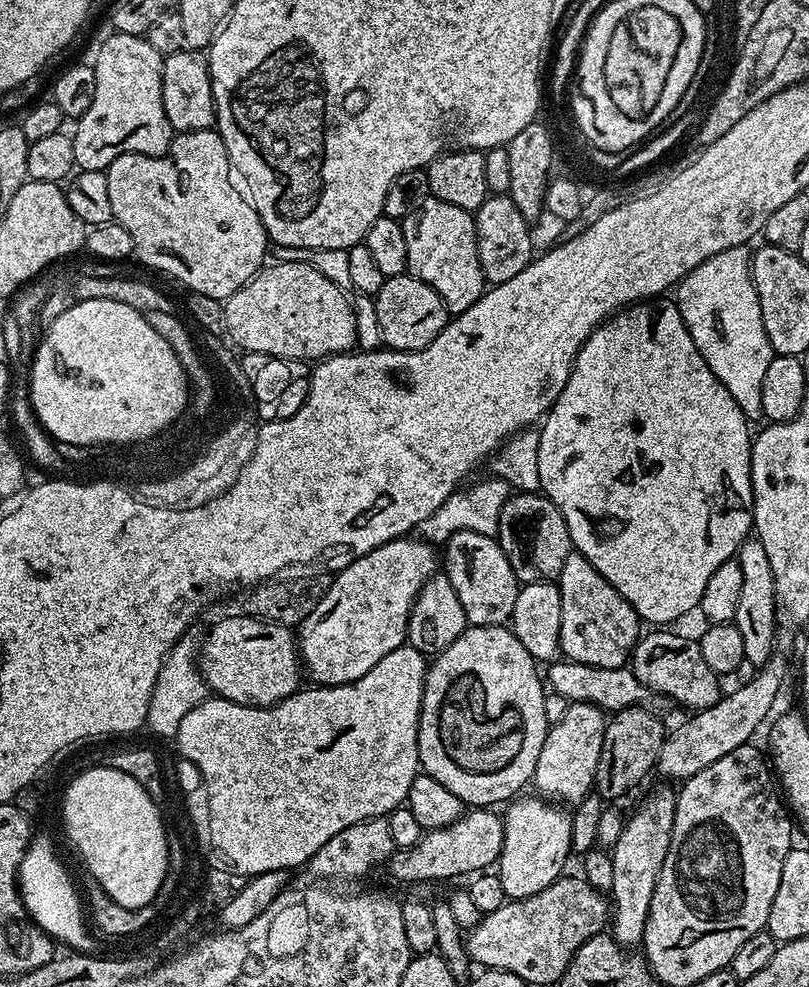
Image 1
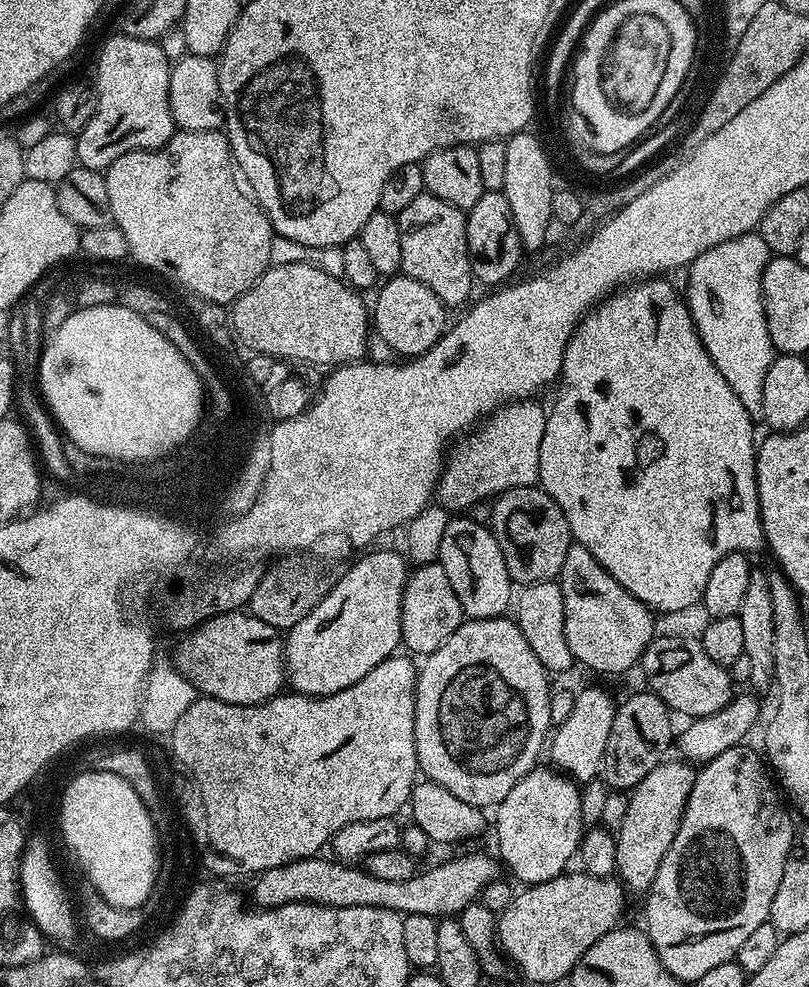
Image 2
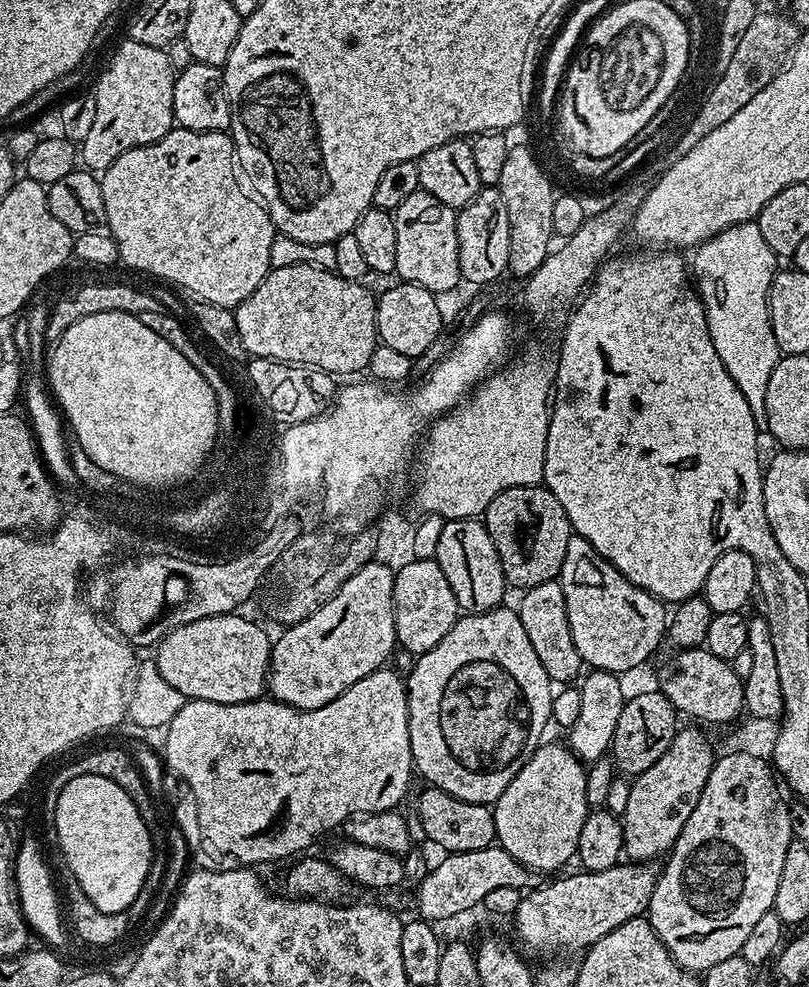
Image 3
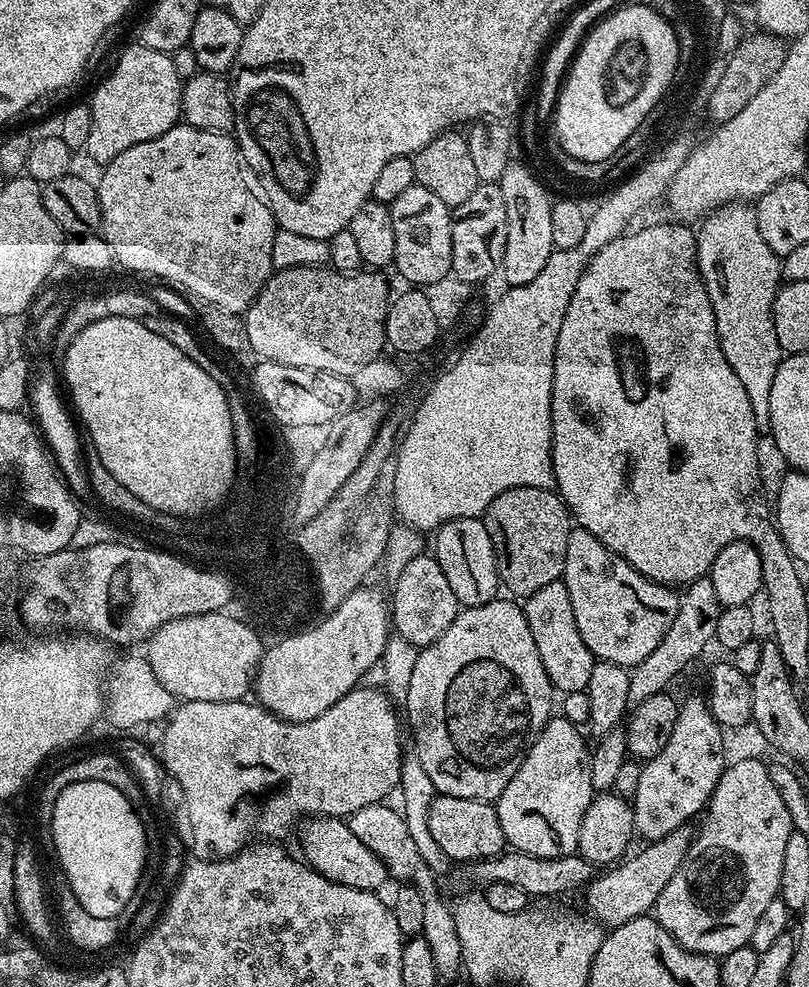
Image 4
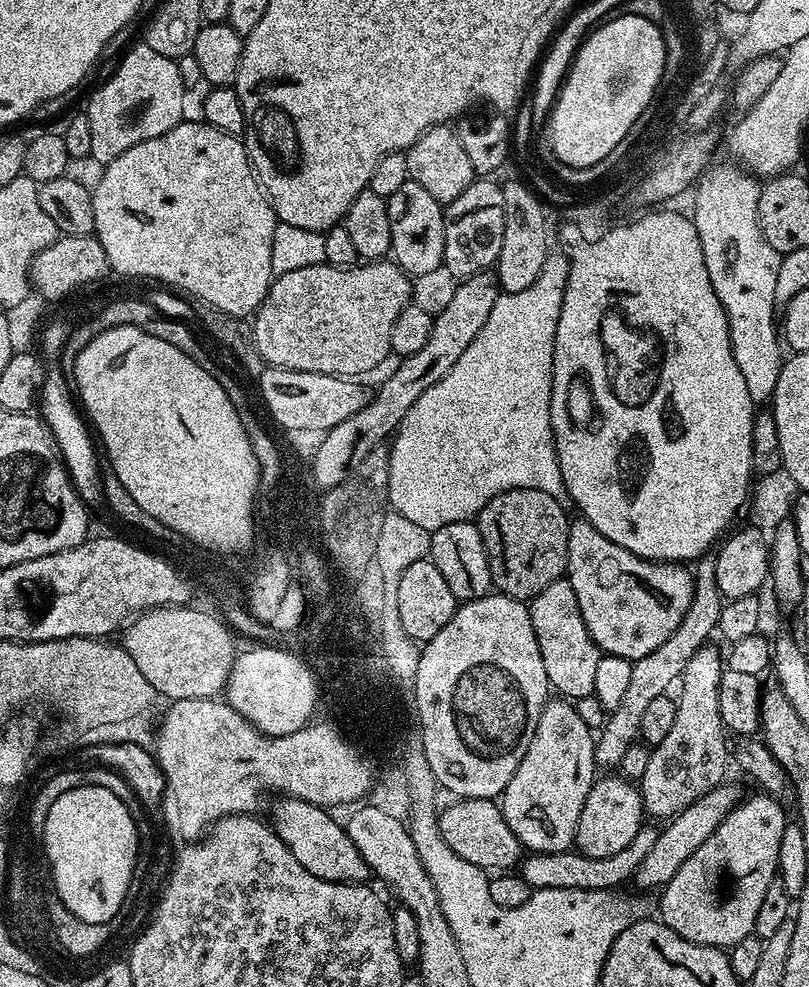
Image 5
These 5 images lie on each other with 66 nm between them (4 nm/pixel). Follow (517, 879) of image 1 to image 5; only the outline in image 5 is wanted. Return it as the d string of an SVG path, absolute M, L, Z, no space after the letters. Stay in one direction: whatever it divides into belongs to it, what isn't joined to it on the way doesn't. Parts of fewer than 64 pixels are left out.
M564 698L549 699L538 718L534 738L530 738L530 746L518 770L514 770L514 778L510 778L502 793L506 822L525 849L566 852L573 847L586 794L590 794L598 779L595 749L593 729L576 712L575 703Z

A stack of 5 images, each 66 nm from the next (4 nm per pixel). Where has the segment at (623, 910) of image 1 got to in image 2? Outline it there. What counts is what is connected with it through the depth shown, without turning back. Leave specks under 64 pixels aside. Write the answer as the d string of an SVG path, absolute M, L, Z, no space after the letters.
M679 759L670 760L654 766L631 789L626 806L626 819L623 820L620 831L615 833L618 850L615 875L629 893L644 894L652 887L658 874L658 866L662 866L662 858L666 858L666 850L670 850L674 834L678 834L690 790L694 790L697 769L691 763L681 762Z

